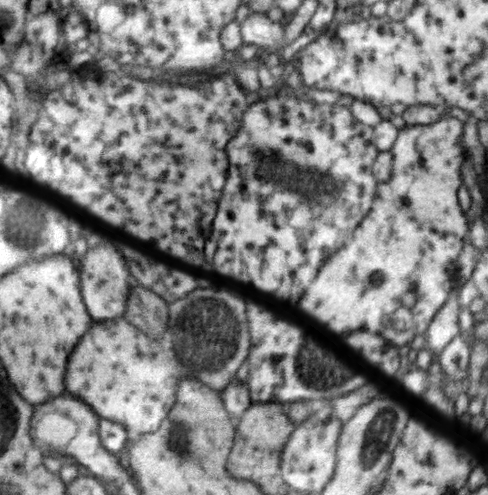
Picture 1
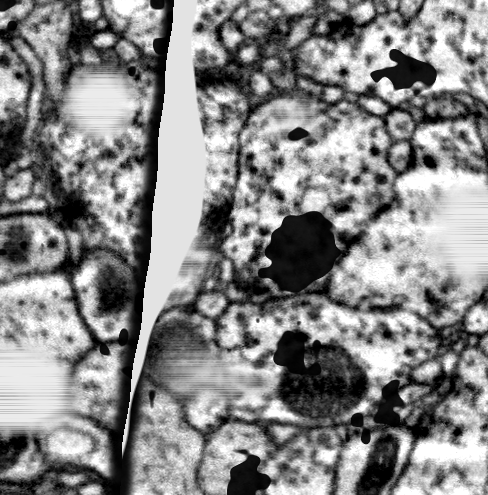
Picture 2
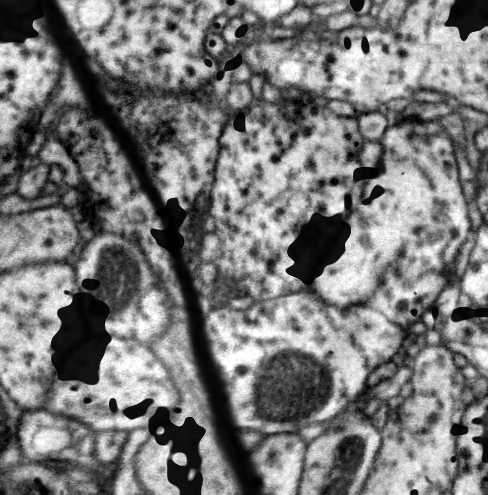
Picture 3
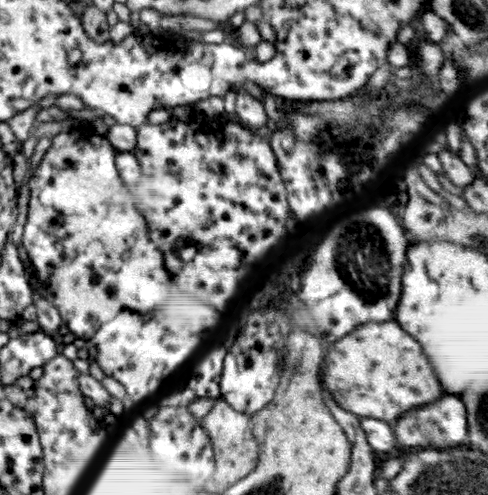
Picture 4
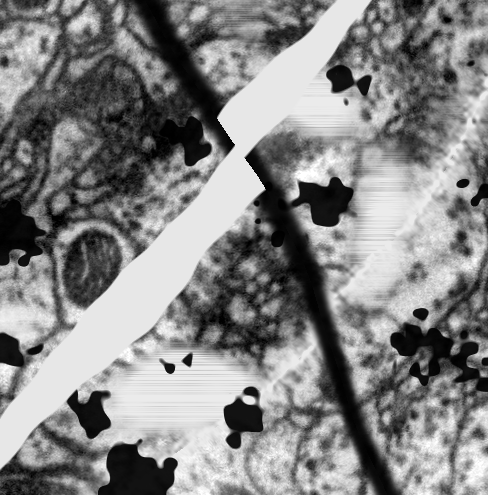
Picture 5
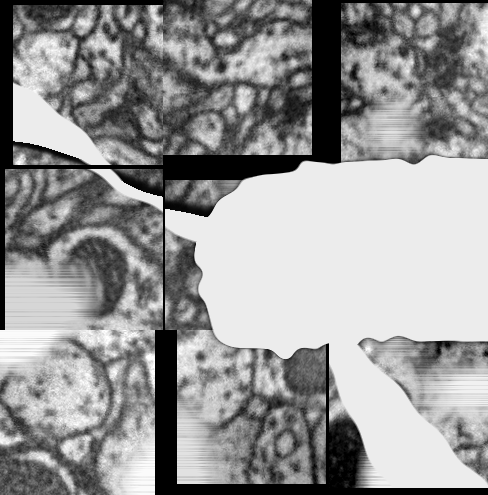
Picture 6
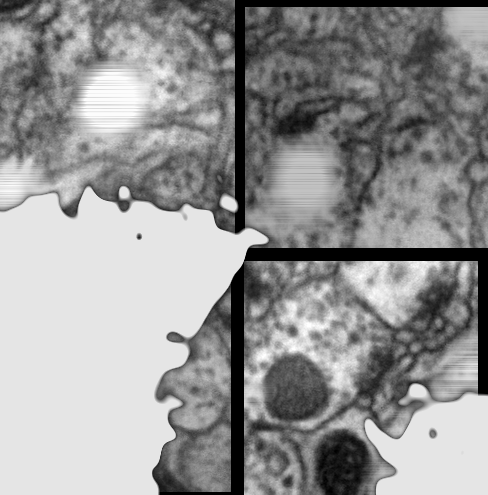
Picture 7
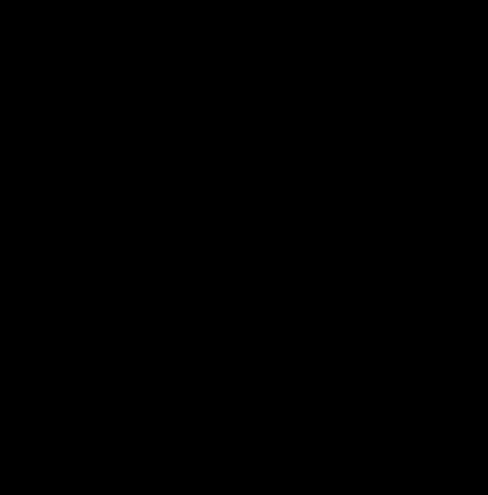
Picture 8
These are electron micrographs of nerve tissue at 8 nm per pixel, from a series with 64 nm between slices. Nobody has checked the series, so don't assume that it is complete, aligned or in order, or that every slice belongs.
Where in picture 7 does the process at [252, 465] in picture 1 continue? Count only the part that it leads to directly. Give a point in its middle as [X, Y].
[211, 456]

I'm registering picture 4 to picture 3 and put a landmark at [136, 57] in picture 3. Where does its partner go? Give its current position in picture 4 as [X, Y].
[340, 58]

